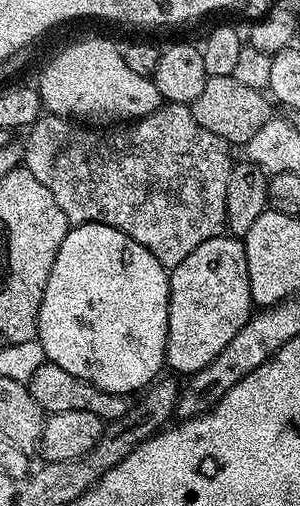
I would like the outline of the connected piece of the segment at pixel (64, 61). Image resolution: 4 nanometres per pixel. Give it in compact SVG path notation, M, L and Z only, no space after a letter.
M79 40L59 52L43 68L37 83L39 103L52 116L61 116L84 126L119 126L153 114L161 100L154 79L129 70L120 45L111 40Z

